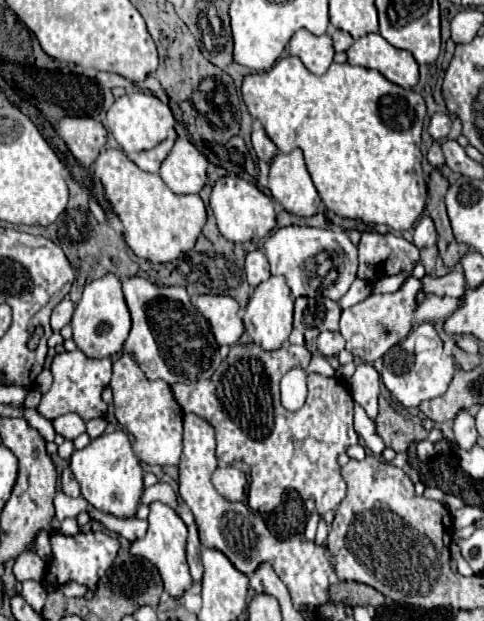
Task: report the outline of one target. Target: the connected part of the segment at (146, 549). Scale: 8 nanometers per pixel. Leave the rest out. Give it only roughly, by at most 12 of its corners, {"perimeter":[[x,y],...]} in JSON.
{"perimeter":[[162,502],[150,504],[146,536],[130,554],[150,560],[164,590],[192,586],[186,524]]}

